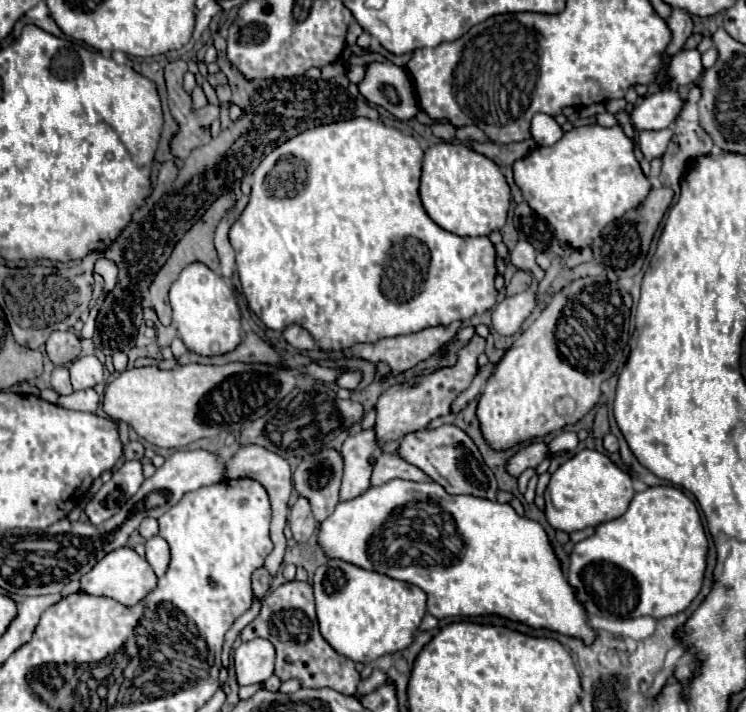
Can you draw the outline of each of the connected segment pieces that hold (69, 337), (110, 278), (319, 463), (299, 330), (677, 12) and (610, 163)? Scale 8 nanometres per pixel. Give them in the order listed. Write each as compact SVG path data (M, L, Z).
M53 332L47 340L47 356L55 366L71 364L81 352L81 340L73 332Z
M102 257L96 261L94 265L94 272L101 275L105 281L105 287L100 297L100 300L102 302L108 292L113 290L113 288L115 287L117 283L119 269L113 261Z
M321 448L301 458L293 472L293 486L313 508L317 522L325 520L339 504L343 456L339 450Z
M291 324L285 332L283 332L283 336L285 336L285 340L293 346L293 348L297 348L297 350L313 350L315 348L315 340L313 340L313 336L303 328L303 326L299 326L299 324Z
M673 8L667 24L669 24L671 32L673 32L673 40L671 40L669 48L667 48L667 54L673 56L673 54L677 54L683 48L685 40L691 36L691 32L693 32L693 20L691 20L691 16L685 10Z
M599 124L579 126L565 132L553 146L533 148L527 156L513 162L513 178L533 212L543 216L555 228L557 238L575 250L591 246L593 238L599 236L599 230L615 218L621 218L627 210L637 208L651 190L651 184L633 154L633 140L625 136L619 124L611 128Z

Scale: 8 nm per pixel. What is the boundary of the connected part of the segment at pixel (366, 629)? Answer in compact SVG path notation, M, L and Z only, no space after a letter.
M329 560L313 574L315 610L321 636L335 652L353 662L371 664L383 654L405 650L425 616L425 592L413 584L393 580L379 572L357 568L343 560Z

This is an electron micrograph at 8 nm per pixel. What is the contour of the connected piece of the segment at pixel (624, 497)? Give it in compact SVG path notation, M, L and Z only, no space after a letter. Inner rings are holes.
M581 450L573 458L565 460L549 480L545 490L545 516L555 530L575 532L585 526L597 526L601 522L619 518L631 498L633 498L633 480L621 468L617 468L605 454L597 450Z

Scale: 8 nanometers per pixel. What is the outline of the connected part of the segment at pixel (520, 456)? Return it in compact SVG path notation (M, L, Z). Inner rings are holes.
M533 442L529 446L525 446L523 450L519 450L507 464L507 472L513 476L519 476L523 470L527 468L537 468L543 458L549 454L547 444L545 442Z

